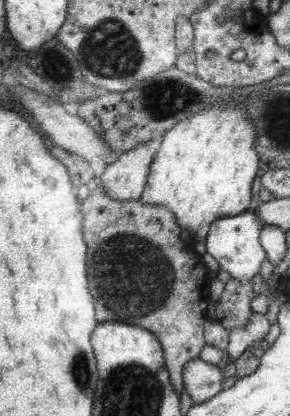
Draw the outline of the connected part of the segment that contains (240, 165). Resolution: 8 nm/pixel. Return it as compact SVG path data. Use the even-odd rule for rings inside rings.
M213 105L213 109L201 111L191 117L177 121L164 132L159 150L154 153L150 164L150 174L146 179L139 201L158 205L174 213L178 226L189 233L192 243L205 241L210 223L221 217L231 217L247 210L251 197L251 183L259 171L259 157L255 152L255 127L245 117L241 107Z

